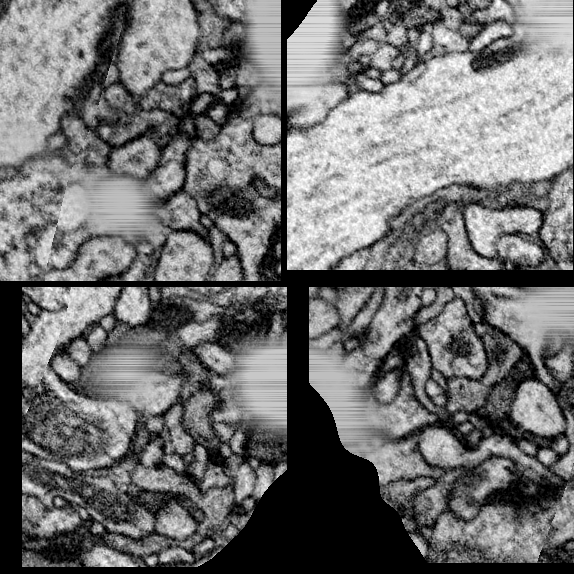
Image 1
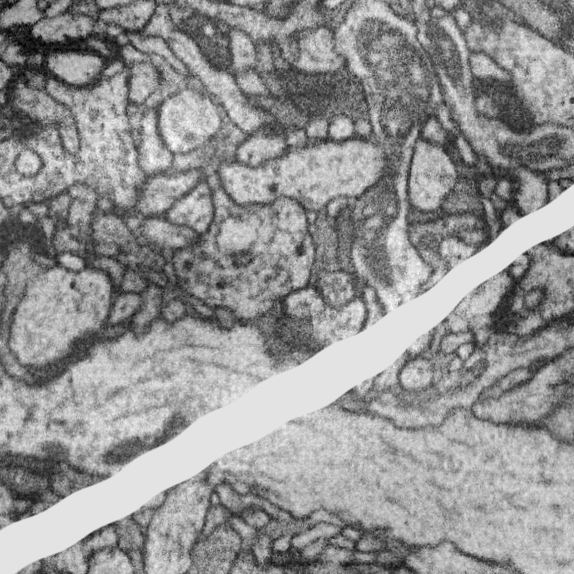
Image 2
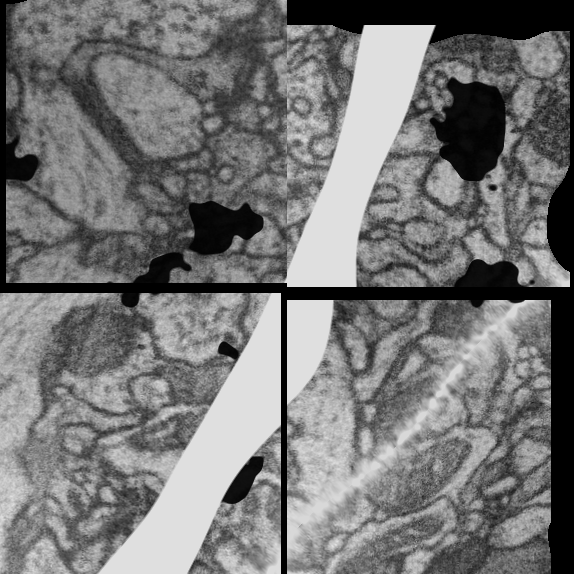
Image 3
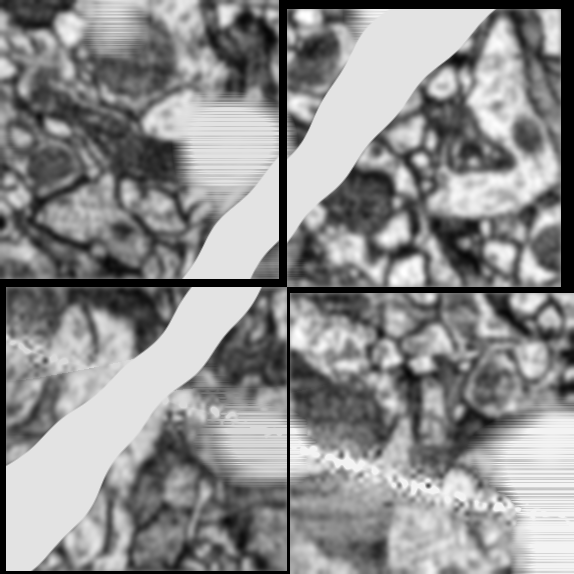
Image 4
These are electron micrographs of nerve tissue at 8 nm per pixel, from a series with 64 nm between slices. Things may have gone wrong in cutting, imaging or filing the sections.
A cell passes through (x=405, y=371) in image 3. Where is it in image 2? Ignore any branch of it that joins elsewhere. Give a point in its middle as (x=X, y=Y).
(x=251, y=83)

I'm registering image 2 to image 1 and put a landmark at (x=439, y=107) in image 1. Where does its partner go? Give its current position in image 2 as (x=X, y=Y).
(x=325, y=478)

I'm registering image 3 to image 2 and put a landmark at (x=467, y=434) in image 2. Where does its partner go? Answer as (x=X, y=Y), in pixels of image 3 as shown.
(x=14, y=489)

